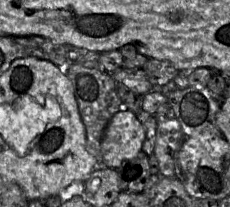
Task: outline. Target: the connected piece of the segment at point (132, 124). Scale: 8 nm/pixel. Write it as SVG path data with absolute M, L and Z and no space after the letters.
M122 108L109 121L101 147L101 164L118 169L124 162L134 159L141 151L145 129L138 115Z

